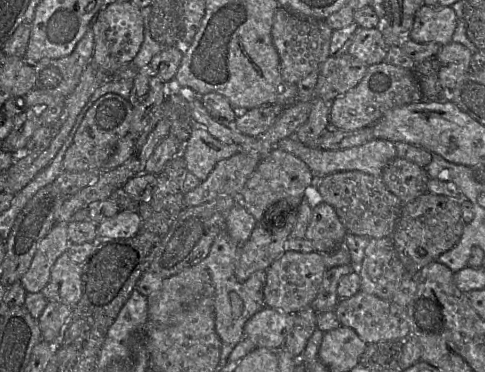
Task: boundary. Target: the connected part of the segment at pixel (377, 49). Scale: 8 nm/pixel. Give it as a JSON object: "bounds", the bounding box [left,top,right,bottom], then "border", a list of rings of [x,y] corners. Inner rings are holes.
{"bounds":[347,27,388,66],"border":[[[358,27],[350,39],[347,54],[370,66],[384,62],[388,47],[380,30]]]}

